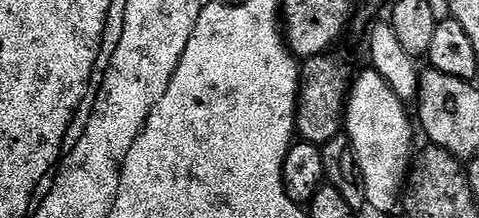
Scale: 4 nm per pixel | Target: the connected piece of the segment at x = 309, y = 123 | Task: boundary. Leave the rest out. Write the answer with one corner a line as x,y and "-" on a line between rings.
325,52
313,58
303,59
300,67
300,97
296,100
296,134
303,141
313,142
321,148
345,129
348,92
354,81
354,69
352,70
351,64
332,53
336,52

